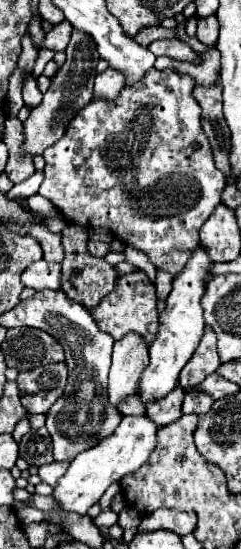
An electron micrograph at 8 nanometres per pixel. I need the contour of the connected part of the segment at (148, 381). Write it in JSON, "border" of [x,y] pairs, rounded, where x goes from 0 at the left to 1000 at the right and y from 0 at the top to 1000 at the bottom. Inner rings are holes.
{"border":[[[822,443],[772,486],[722,505],[714,530],[689,545],[689,563],[664,574],[664,599],[656,599],[647,621],[622,628],[622,665],[598,672],[581,687],[581,723],[598,734],[656,727],[689,719],[697,712],[714,712],[755,668],[780,661],[780,654],[797,650],[805,636],[830,625],[830,614],[846,607],[846,577],[838,577],[830,545],[846,537],[855,505],[871,497],[871,486],[880,486],[880,475],[863,472],[863,457],[846,454],[838,443]]]}

